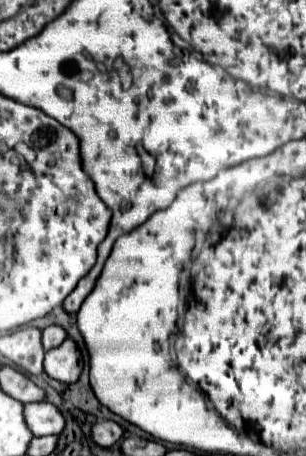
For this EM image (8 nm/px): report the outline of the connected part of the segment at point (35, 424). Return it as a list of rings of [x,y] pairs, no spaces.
[[[48,401],[28,403],[26,405],[26,421],[36,437],[56,435],[56,433],[62,433],[62,429],[66,427],[64,413]]]

